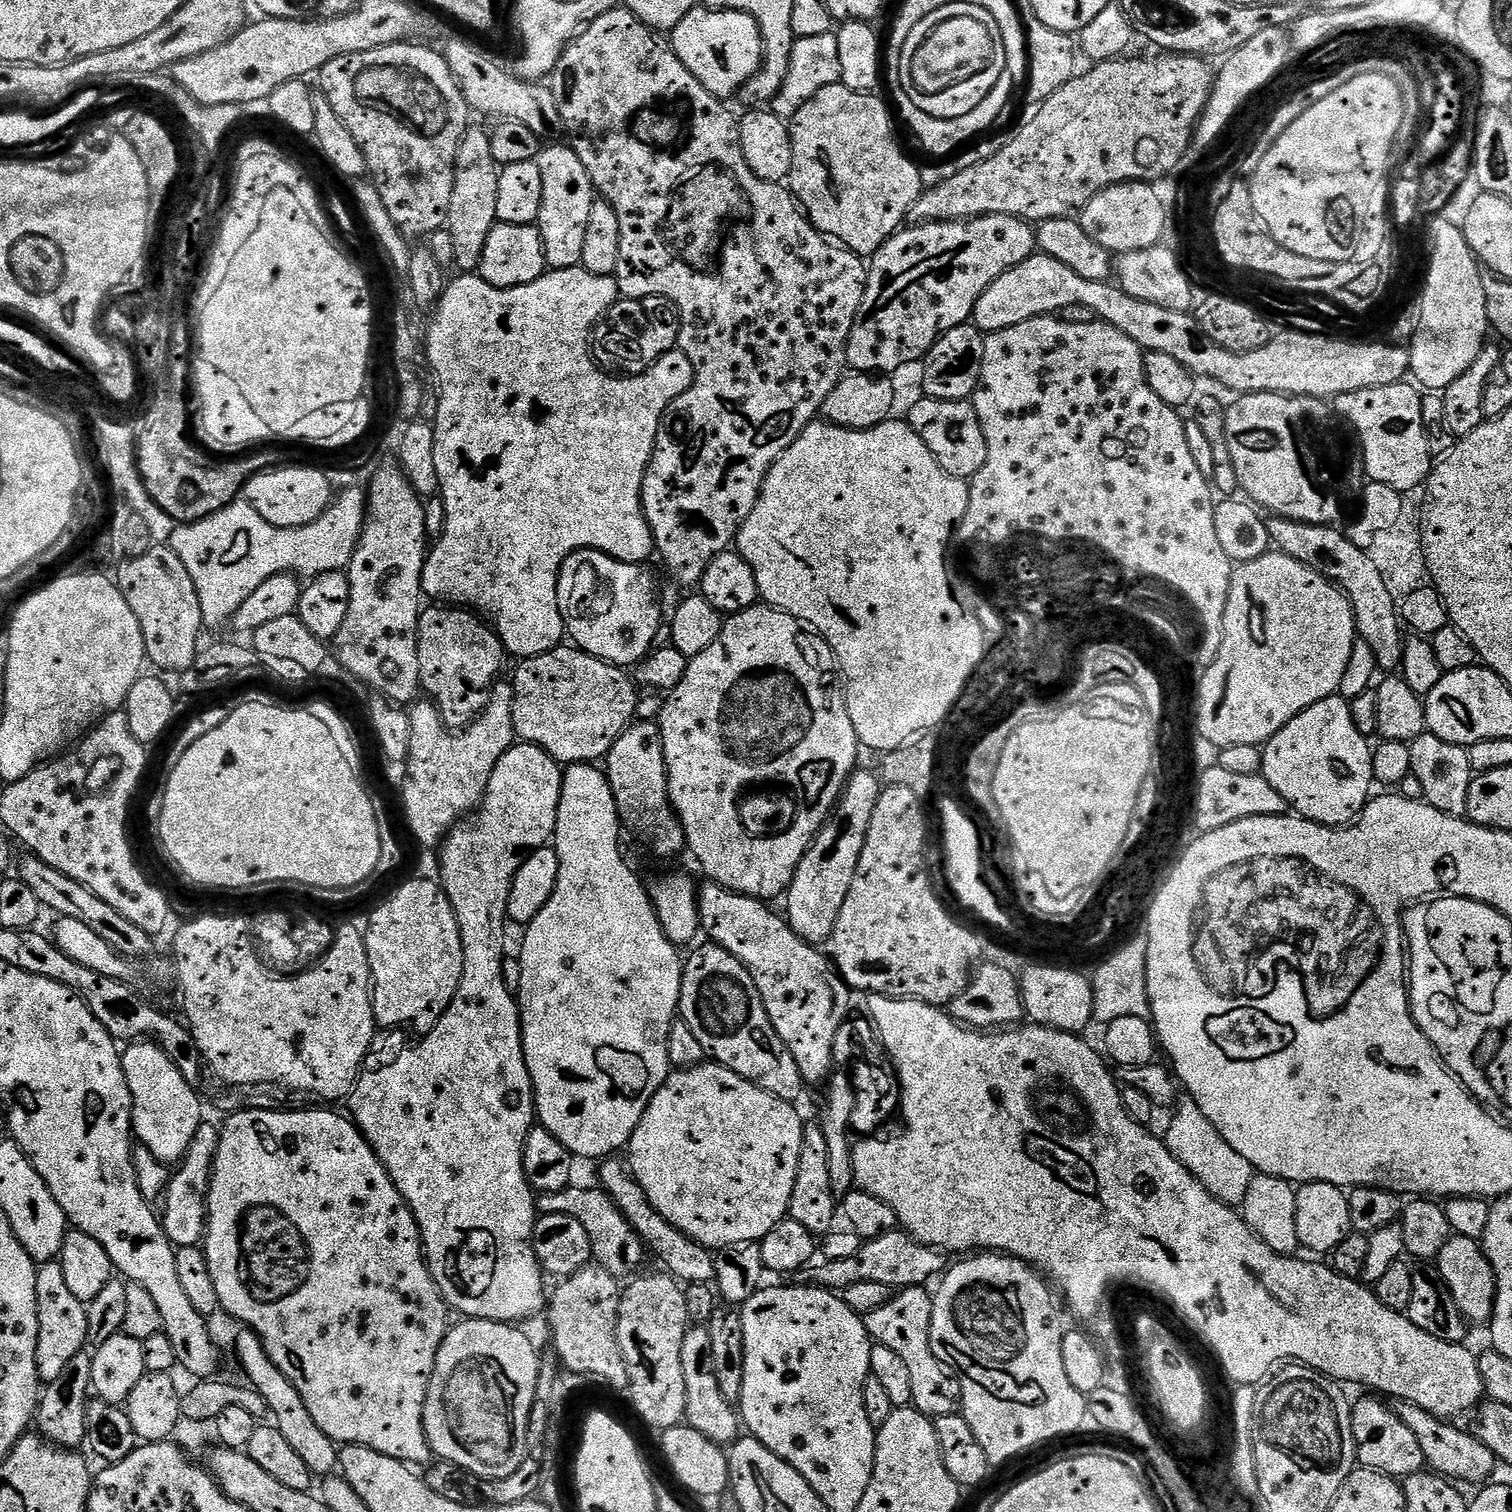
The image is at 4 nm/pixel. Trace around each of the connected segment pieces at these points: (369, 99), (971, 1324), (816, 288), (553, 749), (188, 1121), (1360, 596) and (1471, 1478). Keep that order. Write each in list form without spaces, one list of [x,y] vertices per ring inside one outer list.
[[[420,42],[378,46],[374,50],[362,50],[358,54],[346,54],[342,58],[334,58],[334,62],[326,62],[326,66],[320,68],[318,79],[320,79],[319,91],[328,99],[330,106],[334,106],[334,114],[338,114],[338,118],[342,118],[346,130],[350,130],[350,134],[354,134],[354,142],[358,142],[358,146],[363,150],[368,163],[368,172],[378,193],[382,196],[387,213],[394,220],[394,225],[397,226],[404,237],[424,236],[424,238],[431,238],[434,233],[441,231],[448,223],[450,198],[454,194],[456,155],[458,154],[458,146],[470,127],[470,121],[468,121],[470,109],[462,90],[458,86],[458,82],[454,78],[454,74],[450,70],[450,66],[446,62],[443,51],[436,49],[435,52],[432,48],[423,48],[422,45],[416,43]]]
[[[976,1254],[971,1258],[964,1258],[961,1264],[956,1264],[943,1273],[939,1281],[940,1289],[935,1289],[932,1297],[932,1321],[930,1322],[930,1346],[934,1350],[934,1358],[938,1358],[943,1364],[958,1373],[960,1381],[960,1403],[962,1415],[966,1422],[970,1422],[970,1430],[974,1430],[974,1438],[978,1438],[978,1446],[986,1450],[986,1458],[989,1465],[1004,1464],[1047,1440],[1056,1440],[1059,1436],[1068,1436],[1083,1426],[1088,1416],[1088,1405],[1085,1393],[1074,1390],[1070,1386],[1070,1378],[1066,1378],[1066,1366],[1062,1366],[1062,1338],[1066,1331],[1066,1325],[1060,1321],[1060,1312],[1052,1301],[1052,1292],[1044,1285],[1045,1277],[1031,1264],[1025,1264],[1022,1260],[1015,1260],[1012,1256],[1003,1254]]]
[[[623,6],[602,14],[578,39],[564,48],[562,58],[550,77],[554,98],[558,98],[560,123],[568,131],[570,147],[582,158],[586,174],[590,174],[592,187],[618,214],[618,227],[622,229],[622,246],[618,250],[616,285],[625,300],[641,300],[647,296],[661,296],[674,306],[680,315],[679,351],[690,358],[694,366],[694,382],[686,394],[679,396],[662,414],[662,422],[656,435],[656,449],[644,473],[644,485],[640,491],[640,502],[644,506],[644,517],[652,528],[655,551],[660,552],[668,572],[680,584],[699,585],[706,574],[706,566],[718,554],[733,547],[737,532],[750,518],[750,510],[760,501],[764,479],[768,477],[769,466],[780,457],[806,430],[806,426],[821,415],[830,390],[846,374],[848,362],[848,339],[856,321],[862,298],[870,275],[865,257],[851,252],[839,242],[833,242],[819,232],[800,203],[792,194],[791,187],[783,183],[766,182],[746,166],[746,154],[742,154],[740,125],[737,113],[727,108],[719,96],[710,94],[686,66],[674,54],[671,43],[656,29],[646,26],[634,13]]]
[[[561,646],[541,656],[521,659],[517,664],[520,665],[516,668],[516,677],[510,680],[514,690],[516,735],[523,743],[546,750],[561,766],[603,761],[619,736],[636,720],[637,685],[629,673],[629,677],[624,673],[627,671],[623,667],[608,664],[575,646]]]
[[[132,1042],[123,1049],[126,1082],[132,1095],[132,1130],[135,1139],[169,1166],[179,1165],[194,1142],[200,1125],[205,1123],[204,1108],[193,1084],[182,1078],[182,1070],[174,1066],[170,1054],[155,1042]]]
[[[1269,515],[1267,521],[1268,533],[1272,539],[1271,547],[1275,551],[1310,566],[1315,572],[1320,572],[1348,595],[1356,615],[1357,637],[1365,640],[1373,650],[1381,673],[1395,673],[1404,662],[1404,645],[1402,635],[1400,636],[1402,621],[1398,601],[1390,594],[1390,590],[1386,590],[1386,582],[1382,582],[1382,574],[1378,574],[1374,558],[1370,558],[1367,550],[1354,546],[1347,534],[1341,529],[1339,532],[1339,527],[1307,524],[1285,516]]]
[[[1393,1399],[1390,1407],[1394,1414],[1398,1414],[1398,1418],[1402,1418],[1402,1422],[1406,1422],[1406,1427],[1412,1431],[1414,1438],[1418,1438],[1418,1446],[1422,1446],[1425,1465],[1433,1473],[1461,1485],[1484,1486],[1493,1479],[1492,1471],[1498,1468],[1496,1456],[1490,1450],[1486,1450],[1486,1446],[1482,1446],[1480,1439],[1471,1431],[1463,1432],[1462,1429],[1455,1428],[1457,1426],[1455,1423],[1442,1420],[1439,1416],[1422,1410],[1422,1406],[1411,1404],[1409,1400]]]

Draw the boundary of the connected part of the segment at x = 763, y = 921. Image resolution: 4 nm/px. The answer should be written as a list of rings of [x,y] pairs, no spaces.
[[[705,883],[699,889],[700,927],[703,935],[711,943],[725,948],[746,970],[750,970],[750,978],[754,978],[754,986],[758,986],[758,994],[762,998],[762,1006],[766,1006],[766,1014],[770,1014],[770,1022],[774,1030],[778,1030],[778,1038],[794,1054],[794,1062],[798,1062],[798,1070],[802,1074],[805,1085],[823,1085],[833,1075],[834,1061],[832,1051],[836,1040],[842,1035],[840,1028],[848,1016],[848,1007],[852,1004],[853,993],[850,991],[840,973],[836,971],[831,959],[824,956],[819,947],[808,944],[789,926],[787,919],[776,912],[771,912],[769,905],[752,896],[743,896],[723,888],[721,884]]]

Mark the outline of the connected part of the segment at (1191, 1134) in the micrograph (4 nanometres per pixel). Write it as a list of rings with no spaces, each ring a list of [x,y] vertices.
[[[1190,1098],[1181,1099],[1172,1114],[1172,1125],[1168,1128],[1166,1143],[1174,1158],[1178,1158],[1178,1162],[1182,1162],[1182,1166],[1186,1166],[1186,1170],[1190,1170],[1190,1174],[1194,1174],[1194,1178],[1198,1178],[1198,1182],[1202,1182],[1202,1186],[1210,1190],[1215,1200],[1233,1206],[1243,1205],[1246,1190],[1250,1190],[1254,1175],[1252,1164],[1246,1162],[1246,1158],[1242,1158],[1242,1154],[1238,1154],[1238,1150],[1234,1150],[1234,1146],[1230,1146],[1226,1138],[1222,1138],[1222,1134],[1218,1134],[1206,1114],[1202,1114],[1202,1110],[1198,1110],[1198,1106]]]

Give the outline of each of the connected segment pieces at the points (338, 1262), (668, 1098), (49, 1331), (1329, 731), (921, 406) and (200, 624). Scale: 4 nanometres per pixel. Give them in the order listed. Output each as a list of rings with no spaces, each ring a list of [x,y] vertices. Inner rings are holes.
[[[259,1108],[253,1112],[233,1112],[220,1128],[220,1145],[212,1167],[208,1195],[208,1233],[204,1235],[202,1245],[210,1266],[210,1278],[214,1278],[214,1290],[218,1290],[220,1307],[234,1319],[241,1320],[245,1329],[260,1335],[274,1366],[278,1366],[278,1370],[298,1386],[298,1394],[302,1394],[306,1410],[310,1410],[314,1422],[318,1422],[318,1426],[322,1426],[337,1445],[361,1444],[409,1466],[427,1465],[434,1453],[424,1429],[424,1403],[438,1350],[450,1327],[450,1309],[428,1269],[418,1222],[406,1198],[402,1198],[398,1186],[368,1145],[368,1139],[347,1115],[284,1111]]]
[[[705,1062],[693,1068],[681,1068],[673,1071],[662,1087],[652,1095],[646,1106],[646,1114],[642,1114],[640,1125],[634,1130],[626,1149],[627,1167],[632,1176],[642,1186],[646,1198],[650,1198],[650,1206],[670,1222],[682,1234],[686,1234],[694,1242],[709,1250],[719,1250],[726,1246],[734,1246],[734,1242],[759,1242],[774,1230],[788,1216],[790,1198],[794,1194],[794,1178],[798,1178],[798,1158],[802,1154],[804,1141],[805,1117],[800,1117],[795,1103],[772,1096],[756,1084],[750,1083],[746,1078],[734,1074],[734,1070],[724,1068],[715,1062]]]
[[[58,1262],[41,1264],[36,1269],[38,1298],[38,1374],[45,1385],[54,1382],[68,1363],[88,1344],[88,1310],[66,1286],[66,1277]]]
[[[1339,694],[1327,696],[1302,710],[1263,745],[1262,775],[1295,815],[1315,824],[1348,826],[1373,795],[1372,749],[1369,737],[1354,726],[1351,703]]]
[[[925,398],[912,410],[907,424],[926,442],[926,450],[934,454],[938,466],[959,480],[971,481],[982,466],[986,466],[986,434],[982,434],[982,422],[978,422],[976,407],[967,400],[934,400]]]
[[[154,547],[141,557],[123,561],[118,568],[114,583],[122,598],[126,598],[126,606],[134,610],[138,626],[142,626],[147,663],[161,668],[156,669],[161,673],[181,674],[190,670],[201,651],[200,632],[205,631],[205,626],[198,590],[194,590],[194,578],[190,578],[186,566],[182,566],[182,558],[178,558],[171,547]]]

